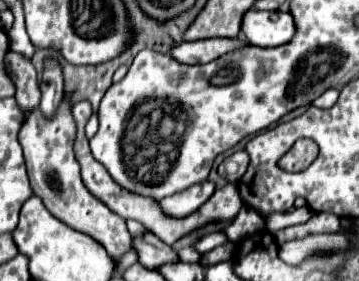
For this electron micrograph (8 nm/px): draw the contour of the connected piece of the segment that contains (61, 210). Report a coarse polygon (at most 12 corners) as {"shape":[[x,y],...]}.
{"shape":[[31,112],[19,132],[31,188],[109,256],[133,248],[125,220],[81,182],[75,120]]}

